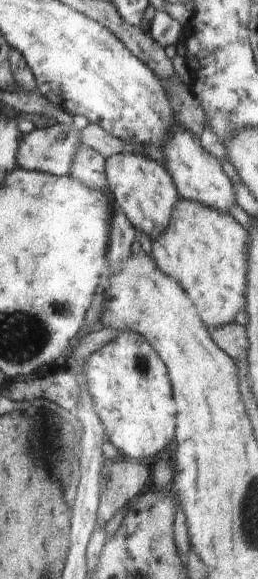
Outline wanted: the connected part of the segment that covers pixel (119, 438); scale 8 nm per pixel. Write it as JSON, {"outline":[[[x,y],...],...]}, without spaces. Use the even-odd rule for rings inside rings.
{"outline":[[[118,332],[110,342],[86,357],[84,373],[94,408],[104,425],[106,440],[117,447],[120,456],[143,463],[169,445],[175,435],[172,383],[170,377],[167,377],[165,363],[159,359],[153,346],[141,334]]]}

